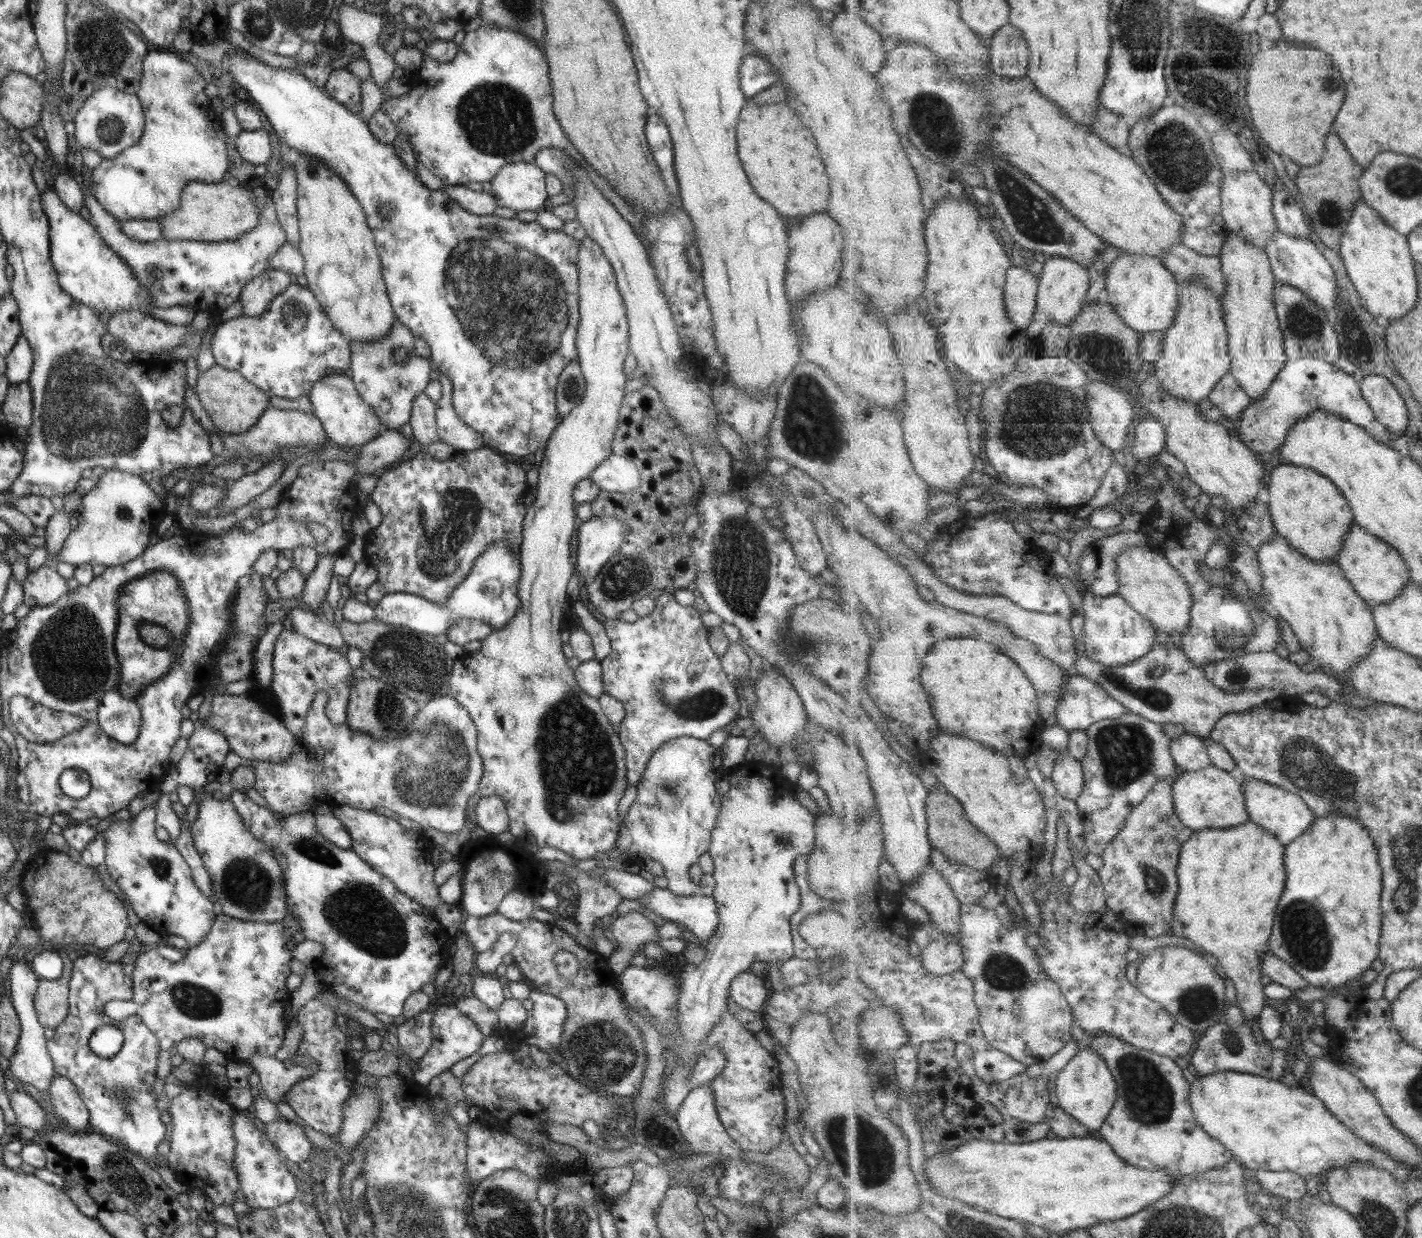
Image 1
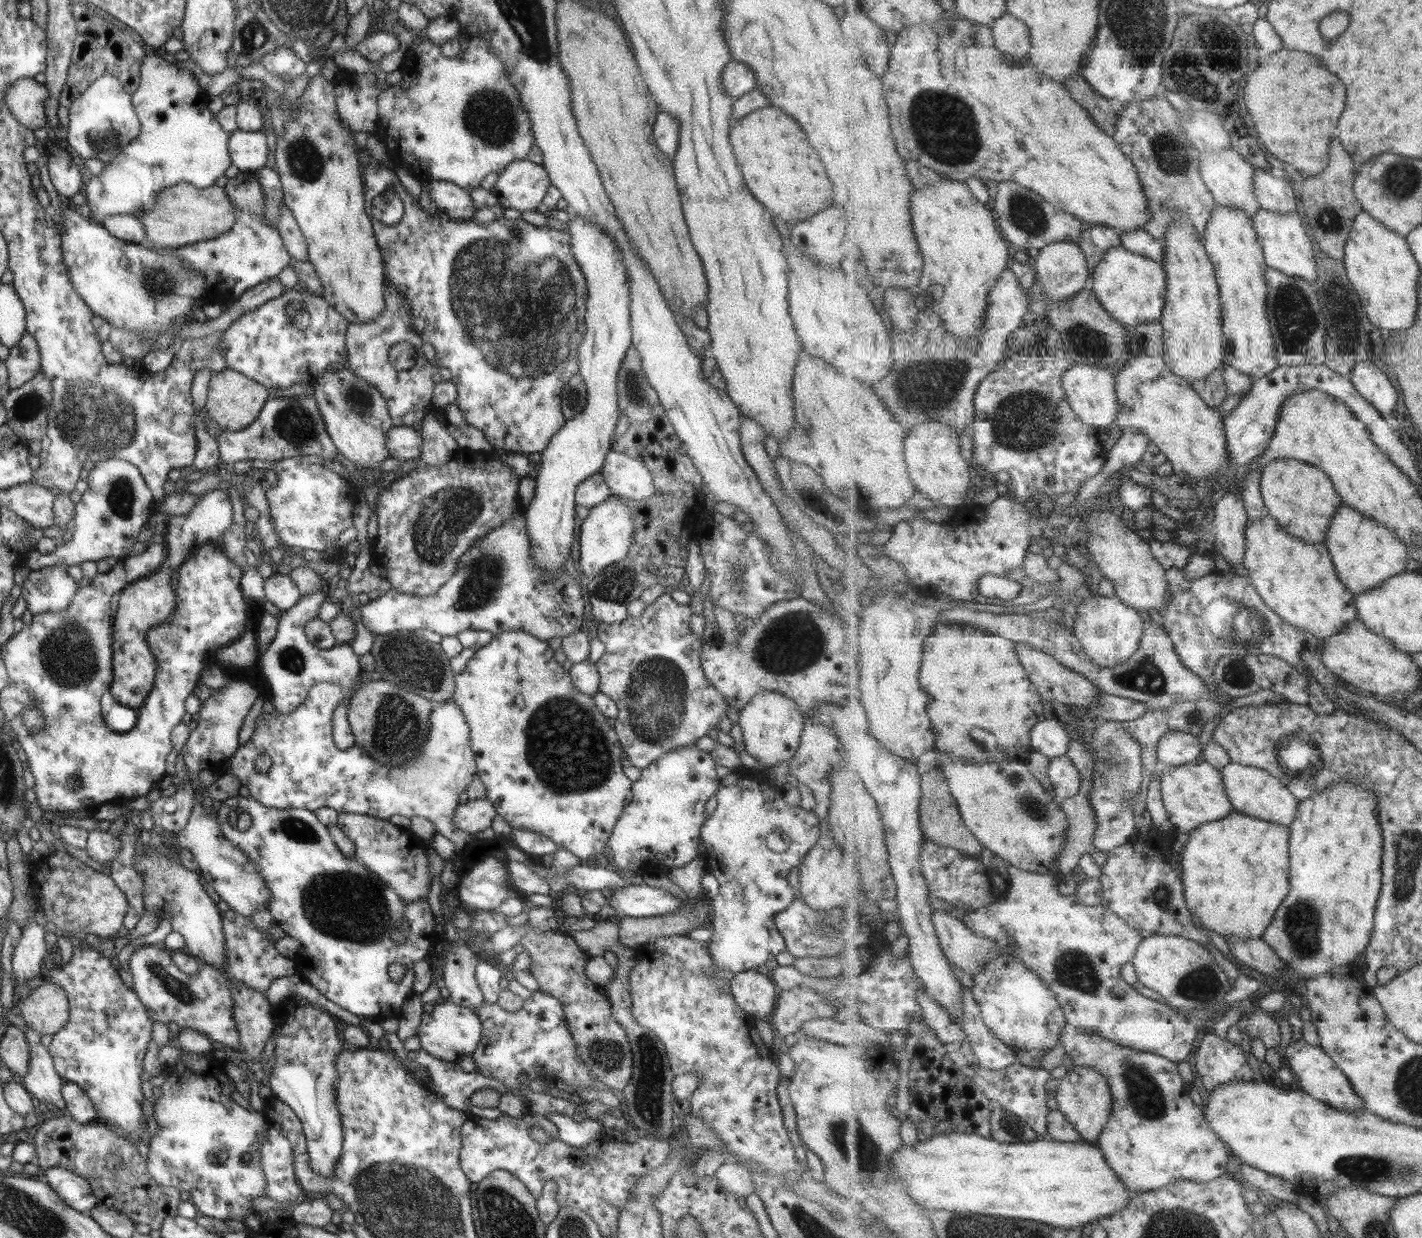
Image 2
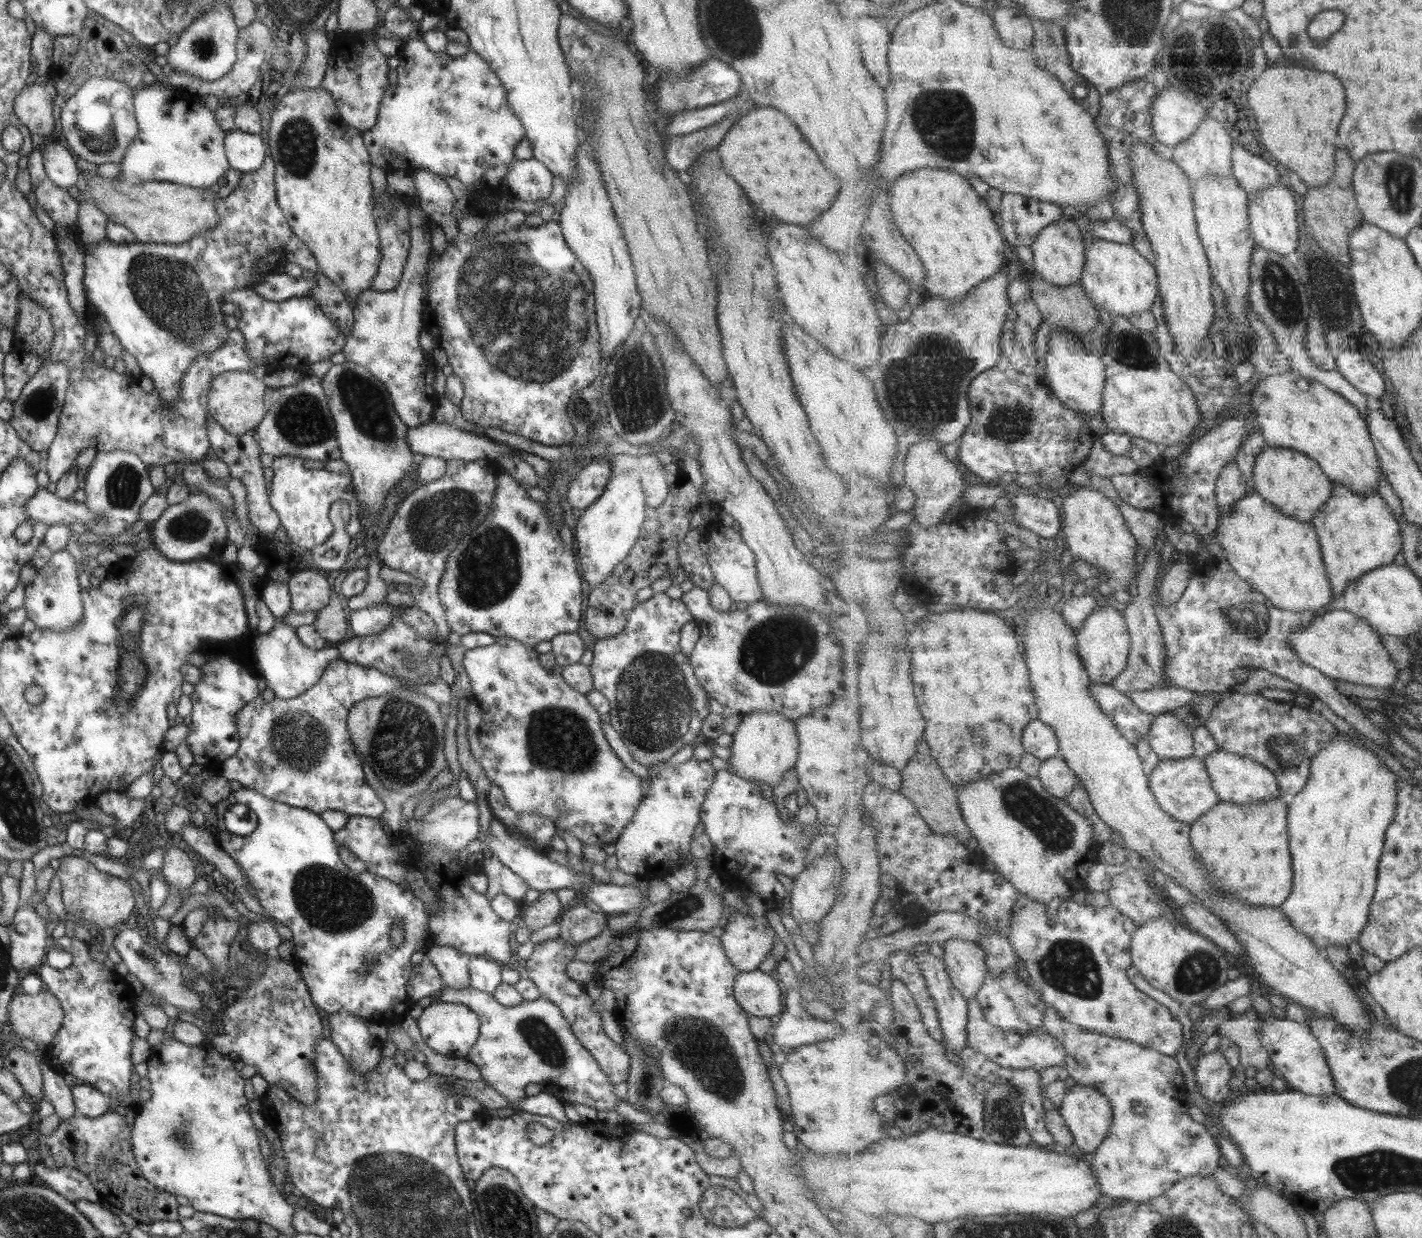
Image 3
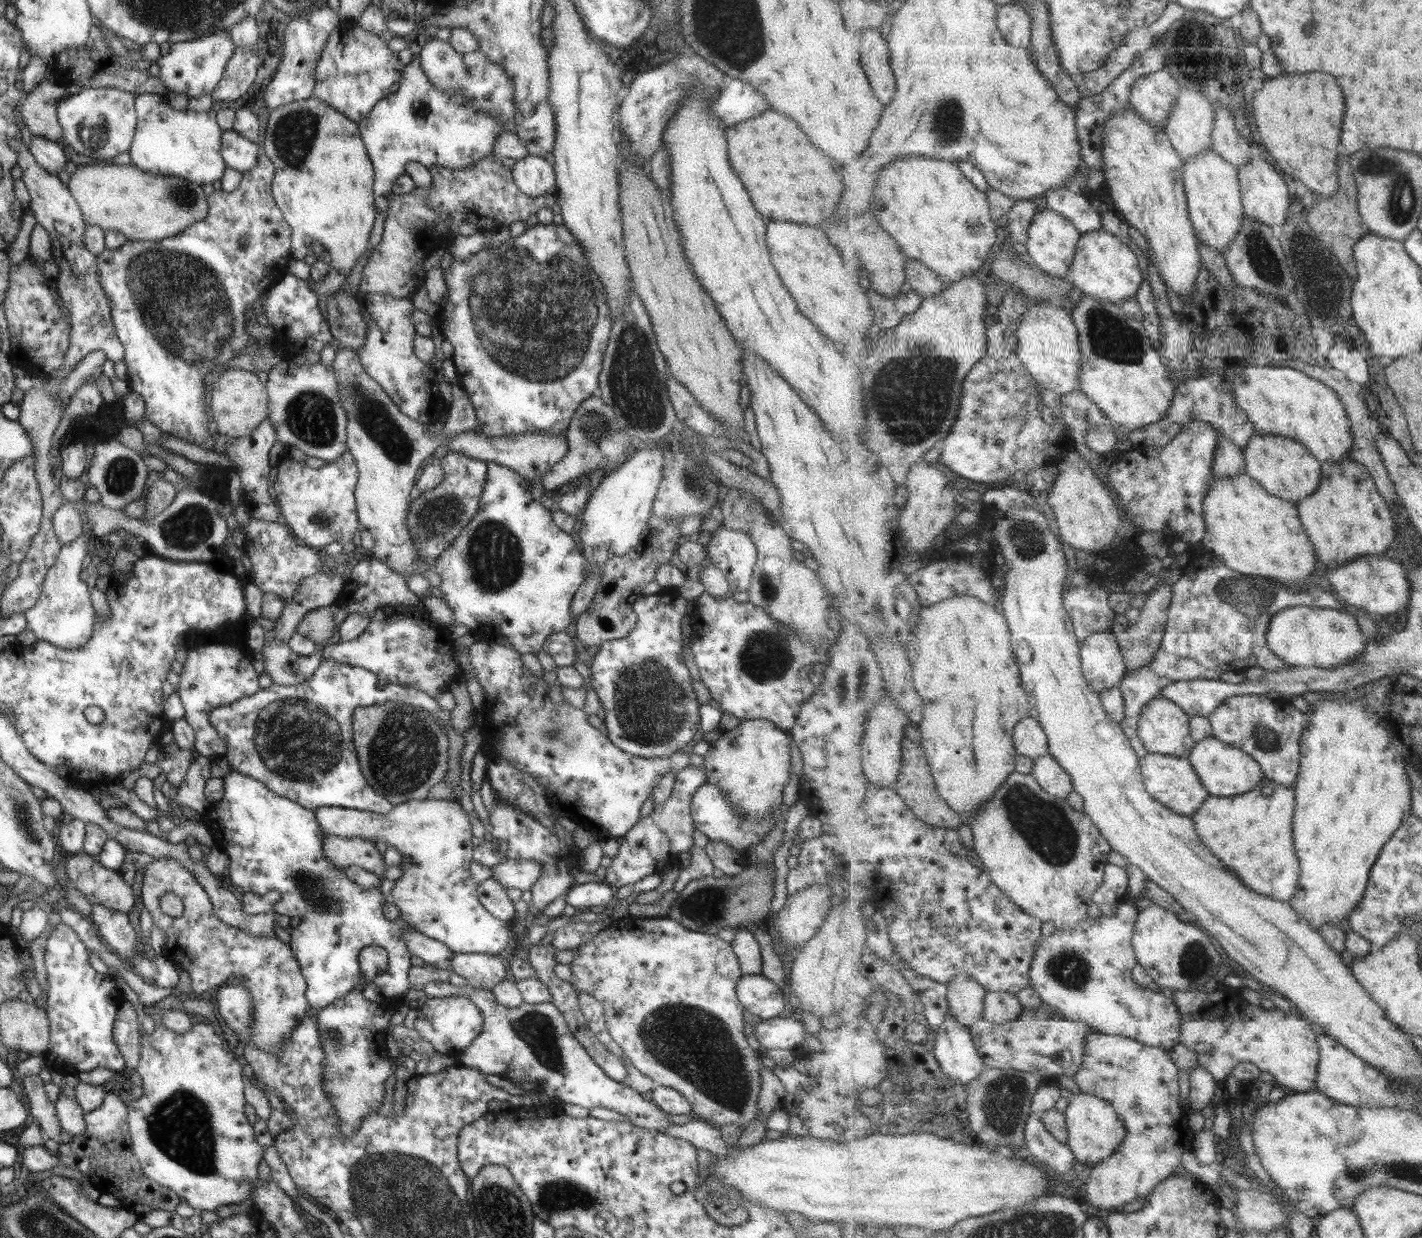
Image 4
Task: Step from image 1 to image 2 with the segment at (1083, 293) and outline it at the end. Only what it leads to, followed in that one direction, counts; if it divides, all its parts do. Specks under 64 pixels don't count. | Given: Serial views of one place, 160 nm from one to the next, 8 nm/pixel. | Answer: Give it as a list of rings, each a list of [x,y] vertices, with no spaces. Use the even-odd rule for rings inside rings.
[[[1073,241],[1052,242],[1044,246],[1035,258],[1034,266],[1044,292],[1058,303],[1072,299],[1075,294],[1089,287],[1093,275],[1093,271],[1088,266],[1086,254]]]

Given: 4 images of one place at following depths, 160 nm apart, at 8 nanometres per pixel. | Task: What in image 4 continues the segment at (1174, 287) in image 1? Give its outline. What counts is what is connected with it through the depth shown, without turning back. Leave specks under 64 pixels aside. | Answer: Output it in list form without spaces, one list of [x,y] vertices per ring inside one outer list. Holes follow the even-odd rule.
[[[1099,229],[1081,235],[1069,280],[1079,294],[1105,299],[1119,305],[1128,298],[1136,298],[1137,290],[1143,282],[1143,272],[1139,270],[1137,254],[1121,242],[1121,238],[1105,232],[1105,229]]]

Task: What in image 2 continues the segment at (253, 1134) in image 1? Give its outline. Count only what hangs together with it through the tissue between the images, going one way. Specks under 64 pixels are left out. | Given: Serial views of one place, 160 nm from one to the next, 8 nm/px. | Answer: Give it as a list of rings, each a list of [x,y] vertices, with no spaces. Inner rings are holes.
[[[273,1127],[265,1132],[266,1137],[261,1139],[259,1149],[266,1182],[264,1196],[275,1202],[290,1202],[302,1194],[294,1176],[292,1148],[289,1141]]]

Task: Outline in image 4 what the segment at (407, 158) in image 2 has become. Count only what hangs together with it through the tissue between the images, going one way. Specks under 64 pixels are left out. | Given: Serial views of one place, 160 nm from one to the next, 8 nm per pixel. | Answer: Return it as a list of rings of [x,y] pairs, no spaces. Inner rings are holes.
[[[417,46],[412,48],[411,59],[404,65],[397,90],[375,103],[369,114],[357,123],[374,170],[374,207],[376,214],[383,217],[388,211],[388,195],[392,192],[394,180],[404,174],[407,162],[418,162],[426,167],[442,166],[449,170],[465,168],[478,158],[491,154],[494,138],[503,132],[494,118],[464,106],[460,94],[435,88],[421,70]]]

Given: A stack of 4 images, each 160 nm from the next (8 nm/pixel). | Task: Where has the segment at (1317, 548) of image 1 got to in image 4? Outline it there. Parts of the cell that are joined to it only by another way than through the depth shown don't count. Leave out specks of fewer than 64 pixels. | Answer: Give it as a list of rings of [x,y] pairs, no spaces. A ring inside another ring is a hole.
[[[1255,435],[1244,450],[1247,473],[1257,479],[1265,490],[1279,498],[1287,499],[1295,506],[1302,498],[1311,496],[1319,488],[1322,476],[1322,462],[1302,443],[1281,435]]]

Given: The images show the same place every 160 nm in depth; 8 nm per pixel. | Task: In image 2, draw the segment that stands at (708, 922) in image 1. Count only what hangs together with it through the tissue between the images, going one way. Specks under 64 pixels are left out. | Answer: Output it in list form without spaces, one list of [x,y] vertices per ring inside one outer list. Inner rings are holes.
[[[639,884],[615,889],[608,898],[608,904],[620,917],[647,918],[672,913],[675,909],[683,907],[685,901],[671,896],[664,890]]]

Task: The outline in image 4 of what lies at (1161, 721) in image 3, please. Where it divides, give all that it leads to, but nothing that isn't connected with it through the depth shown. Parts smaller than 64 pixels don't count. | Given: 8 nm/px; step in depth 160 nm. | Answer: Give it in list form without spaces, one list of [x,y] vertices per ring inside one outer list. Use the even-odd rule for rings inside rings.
[[[1155,697],[1145,706],[1138,722],[1138,734],[1144,742],[1149,753],[1173,755],[1179,758],[1188,758],[1196,745],[1196,739],[1192,737],[1190,726],[1191,717],[1182,706],[1167,697]]]

